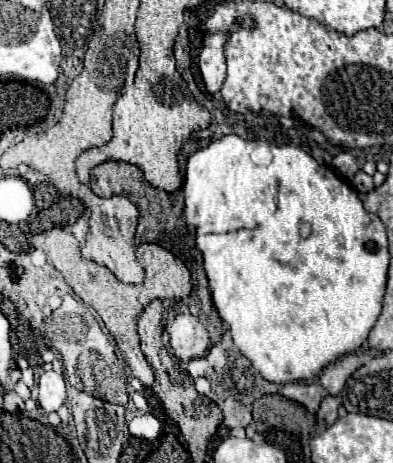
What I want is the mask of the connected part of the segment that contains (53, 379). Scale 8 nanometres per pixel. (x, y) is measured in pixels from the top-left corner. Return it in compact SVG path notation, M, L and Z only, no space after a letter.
M48 370L44 372L38 380L40 392L38 392L38 404L42 406L44 412L56 412L64 402L66 402L66 386L64 386L64 376Z

